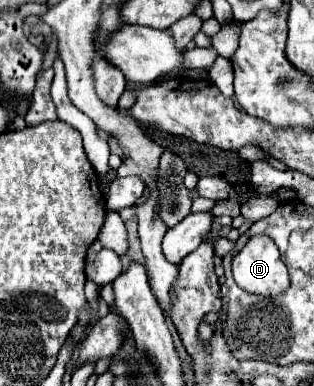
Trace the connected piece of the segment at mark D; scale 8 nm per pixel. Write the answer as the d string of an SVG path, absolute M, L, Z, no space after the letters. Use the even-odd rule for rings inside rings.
M267 235L251 237L233 257L231 269L241 289L263 297L279 295L289 283L287 265L281 261L275 241Z

